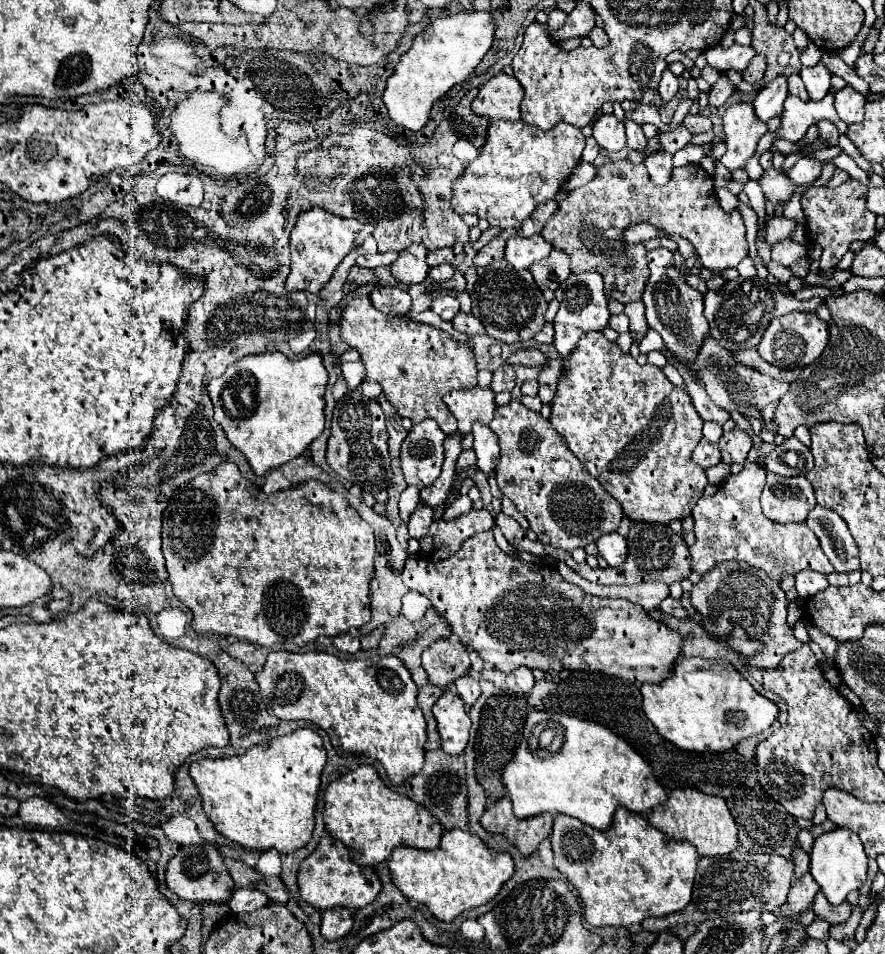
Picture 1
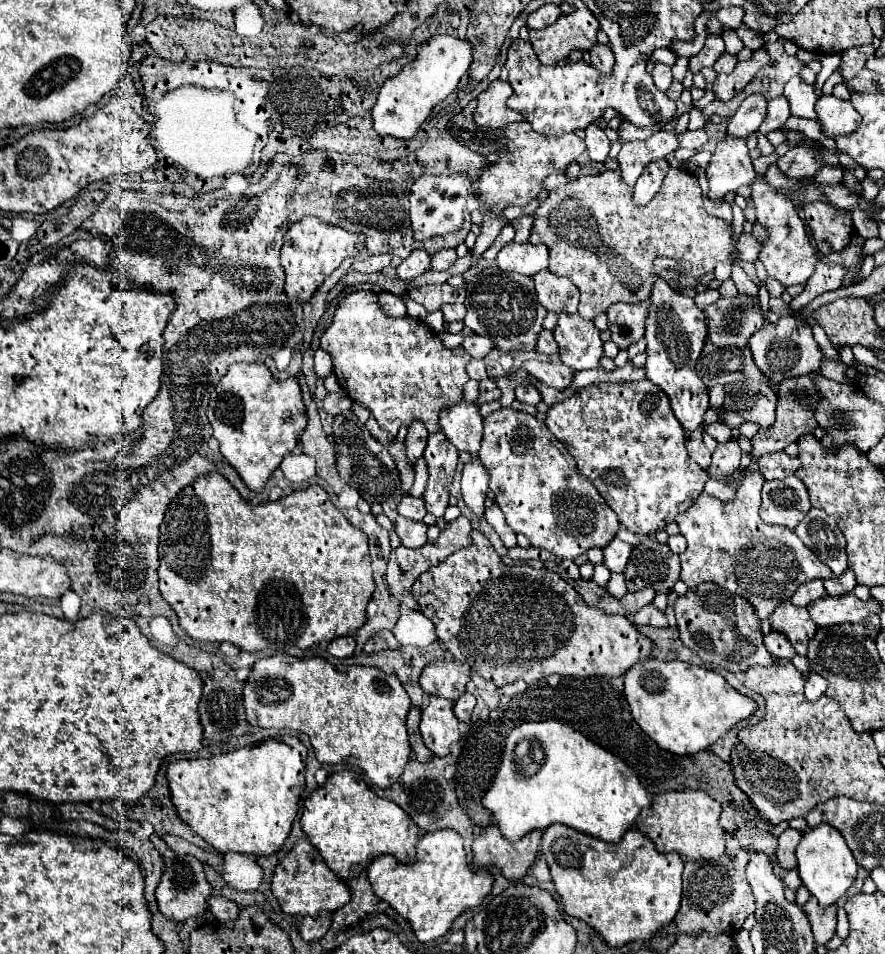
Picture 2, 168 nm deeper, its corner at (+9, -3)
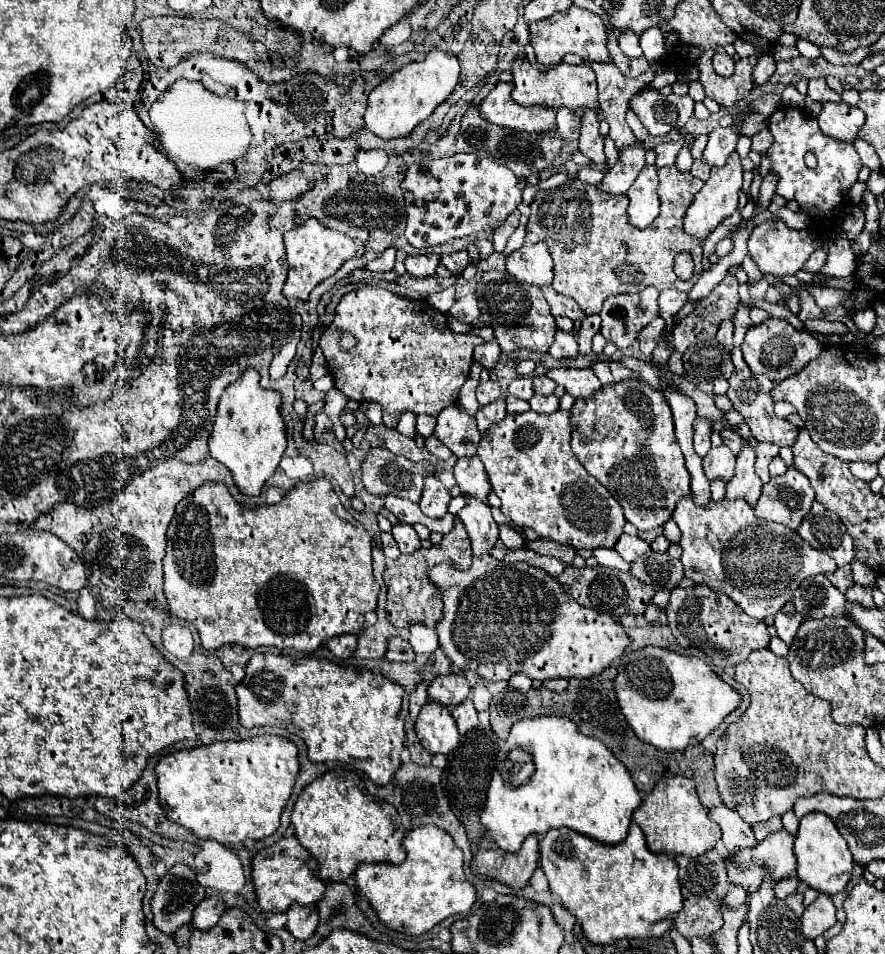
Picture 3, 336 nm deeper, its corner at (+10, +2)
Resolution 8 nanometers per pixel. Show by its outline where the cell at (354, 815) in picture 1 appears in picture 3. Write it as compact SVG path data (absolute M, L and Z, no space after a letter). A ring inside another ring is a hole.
M332 769L306 785L296 799L290 823L298 843L316 859L322 881L346 881L362 861L396 865L406 859L406 851L402 849L406 831L398 821L396 809L366 793L364 783L354 771Z

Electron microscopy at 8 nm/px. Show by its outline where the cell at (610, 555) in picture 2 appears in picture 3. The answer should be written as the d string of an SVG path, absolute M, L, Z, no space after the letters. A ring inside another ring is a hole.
M624 533L624 535L618 539L618 543L616 543L614 549L620 553L620 557L622 557L624 561L634 563L640 555L644 555L644 553L650 551L650 545L648 545L644 539L636 537L636 535L626 535L626 533Z

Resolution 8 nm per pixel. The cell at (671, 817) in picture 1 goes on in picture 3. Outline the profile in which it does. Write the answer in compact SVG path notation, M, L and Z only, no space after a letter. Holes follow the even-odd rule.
M664 777L656 783L652 793L634 811L634 821L640 825L646 837L646 845L654 853L698 857L714 849L720 839L720 829L710 821L708 811L702 807L694 781L686 777Z

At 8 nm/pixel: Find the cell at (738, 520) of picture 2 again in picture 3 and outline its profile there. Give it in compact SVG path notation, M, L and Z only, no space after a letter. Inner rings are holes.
M684 497L678 501L672 519L682 533L680 561L684 575L696 585L726 593L750 617L774 617L792 599L802 579L836 569L830 555L812 549L784 525L758 521L754 509L744 501L710 501L710 509L698 509L690 497Z

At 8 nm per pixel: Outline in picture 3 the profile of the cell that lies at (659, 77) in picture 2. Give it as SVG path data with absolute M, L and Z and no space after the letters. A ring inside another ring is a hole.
M650 27L640 35L640 47L644 51L644 57L656 67L662 67L662 61L666 57L666 49L664 49L664 37L662 31L658 27Z

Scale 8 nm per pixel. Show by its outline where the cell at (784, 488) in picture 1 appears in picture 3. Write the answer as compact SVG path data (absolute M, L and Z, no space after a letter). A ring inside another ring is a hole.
M788 469L780 477L772 477L764 487L756 505L756 517L798 529L814 503L810 481L798 471Z

